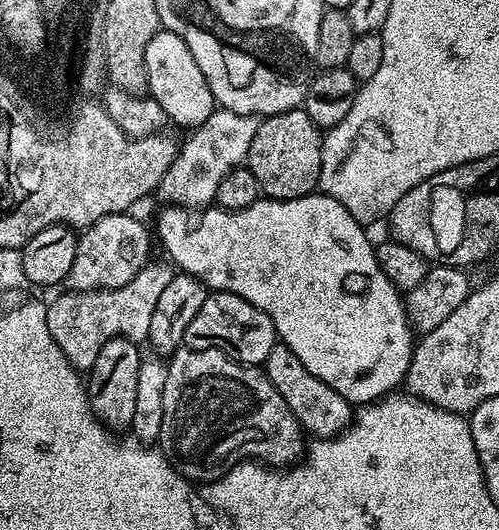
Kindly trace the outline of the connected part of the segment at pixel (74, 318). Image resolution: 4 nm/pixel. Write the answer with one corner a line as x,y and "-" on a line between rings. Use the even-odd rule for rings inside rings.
161,261
147,262
146,267
136,277
128,280
128,284
120,288
111,290
67,289
66,294
58,294
54,299
49,299
46,308
48,332
52,340
60,344
60,352
68,356
75,370
88,372
92,364
96,364
96,356
100,354
100,348
104,348
108,340
127,338
142,344
149,339
152,311
156,309
160,292
164,292
168,280
172,280
176,272
175,267
169,261

